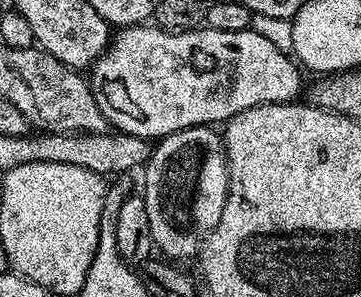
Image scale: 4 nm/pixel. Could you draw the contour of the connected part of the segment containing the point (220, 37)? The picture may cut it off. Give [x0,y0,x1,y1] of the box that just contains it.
[88,24,304,140]

